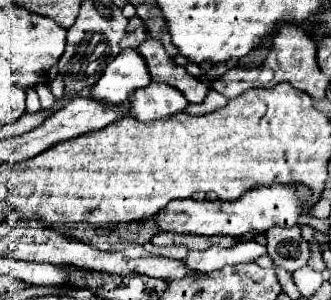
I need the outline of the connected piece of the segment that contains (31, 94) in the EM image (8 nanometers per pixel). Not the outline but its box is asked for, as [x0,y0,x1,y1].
[26,88,42,113]

